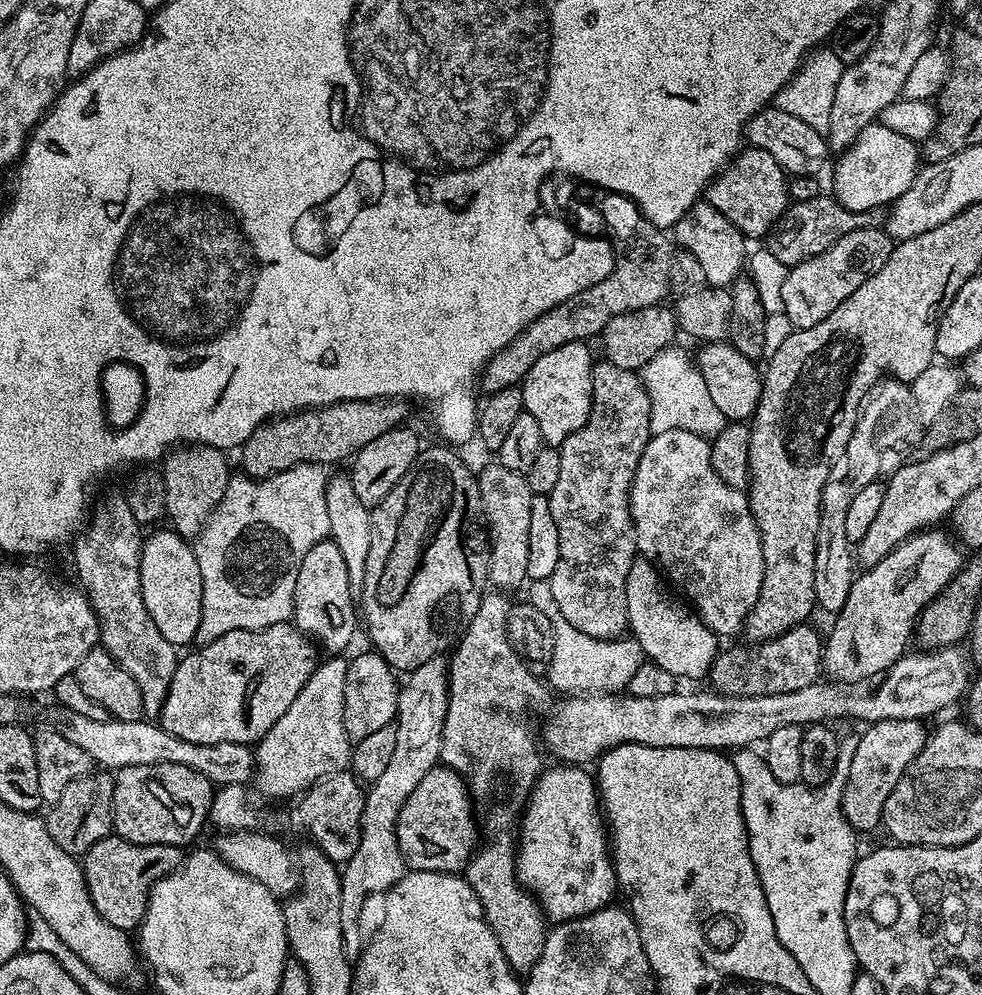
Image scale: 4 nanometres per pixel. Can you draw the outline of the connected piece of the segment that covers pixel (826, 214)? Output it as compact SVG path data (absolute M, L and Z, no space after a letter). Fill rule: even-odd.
M831 195L812 196L809 200L800 200L789 203L788 209L780 216L780 221L773 226L766 237L766 248L770 254L774 254L779 262L790 269L796 264L806 262L822 250L830 250L838 238L850 234L854 230L863 228L878 228L886 219L885 213L880 210L871 212L855 212L846 210L846 206L839 204Z

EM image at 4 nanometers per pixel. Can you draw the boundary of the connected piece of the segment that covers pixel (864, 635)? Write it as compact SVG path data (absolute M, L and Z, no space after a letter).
M933 526L922 532L915 532L906 538L882 562L863 569L850 586L850 598L846 606L835 613L832 629L822 644L822 672L829 681L854 684L871 681L894 666L894 662L909 651L908 639L913 639L914 629L930 601L936 599L947 588L966 563L965 549L955 539L951 540L939 527Z

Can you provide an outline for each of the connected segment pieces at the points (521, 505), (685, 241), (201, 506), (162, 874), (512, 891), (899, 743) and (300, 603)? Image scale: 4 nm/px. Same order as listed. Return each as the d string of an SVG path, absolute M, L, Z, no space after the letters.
M492 462L478 472L478 490L488 529L488 578L497 589L509 590L528 580L526 561L530 546L530 502L532 491L525 473L506 470Z
M697 202L689 212L682 214L682 218L678 218L674 240L685 253L698 260L702 266L703 279L713 288L728 288L745 271L745 236L732 225L730 218L722 218L722 214L718 214L718 210L706 202Z
M180 446L169 451L162 461L162 473L166 488L167 519L172 519L171 527L178 535L185 538L195 538L200 535L204 524L210 518L210 514L222 502L222 498L228 489L230 471L228 472L228 460L223 451L219 448L207 446Z
M117 834L94 842L82 856L86 890L90 894L90 902L94 902L94 910L98 910L102 919L118 930L131 933L139 929L153 886L179 868L181 859L181 849L175 844L135 844Z
M500 590L485 591L478 606L478 614L474 614L470 626L459 637L451 653L448 665L448 709L446 722L442 726L440 764L453 768L458 775L463 776L464 783L468 785L469 793L473 797L485 796L488 799L484 804L484 820L482 816L482 828L483 831L484 828L488 831L488 841L485 844L483 841L469 858L466 879L484 911L484 921L494 930L502 946L502 954L506 954L506 962L510 962L513 972L527 974L542 954L546 917L540 911L540 901L524 887L518 875L513 833L518 828L518 813L521 811L521 801L525 799L526 790L536 785L536 781L545 771L546 763L544 764L545 753L537 733L536 736L532 733L531 726L520 715L535 700L546 699L549 689L542 680L540 685L539 678L531 672L533 669L508 641L507 616L510 600L504 596L507 595Z
M877 720L869 723L860 736L856 749L850 752L848 777L842 794L842 814L853 832L863 834L879 829L882 824L886 798L898 786L898 778L924 749L926 731L920 720Z
M330 538L310 546L306 558L298 566L298 578L294 586L292 611L294 623L305 636L314 638L325 653L340 654L352 640L358 626L358 608L352 605L354 586L342 559L342 550Z

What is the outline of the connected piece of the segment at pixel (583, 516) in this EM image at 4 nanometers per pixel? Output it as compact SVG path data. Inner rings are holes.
M601 359L592 366L592 405L582 430L574 430L564 444L559 445L562 467L558 483L548 497L550 514L558 526L558 566L547 582L562 610L562 618L570 622L582 634L599 640L615 640L629 631L628 607L624 583L636 551L636 531L628 505L634 470L642 458L642 450L650 439L650 398L644 389L644 381L636 372L614 366Z

